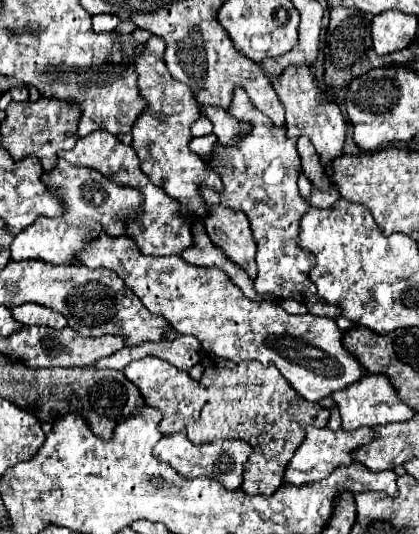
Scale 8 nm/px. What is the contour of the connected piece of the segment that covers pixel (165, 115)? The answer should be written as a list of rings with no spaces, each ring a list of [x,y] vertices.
[[[150,37],[144,45],[144,53],[136,55],[136,73],[138,73],[138,89],[146,101],[144,113],[136,119],[132,127],[132,149],[140,157],[142,173],[156,185],[162,187],[170,197],[180,201],[182,213],[190,223],[190,213],[204,219],[206,217],[206,203],[198,195],[198,187],[206,185],[210,189],[222,189],[220,175],[206,167],[196,153],[188,149],[190,125],[200,117],[196,99],[188,85],[176,81],[164,63],[164,41],[160,37]]]

